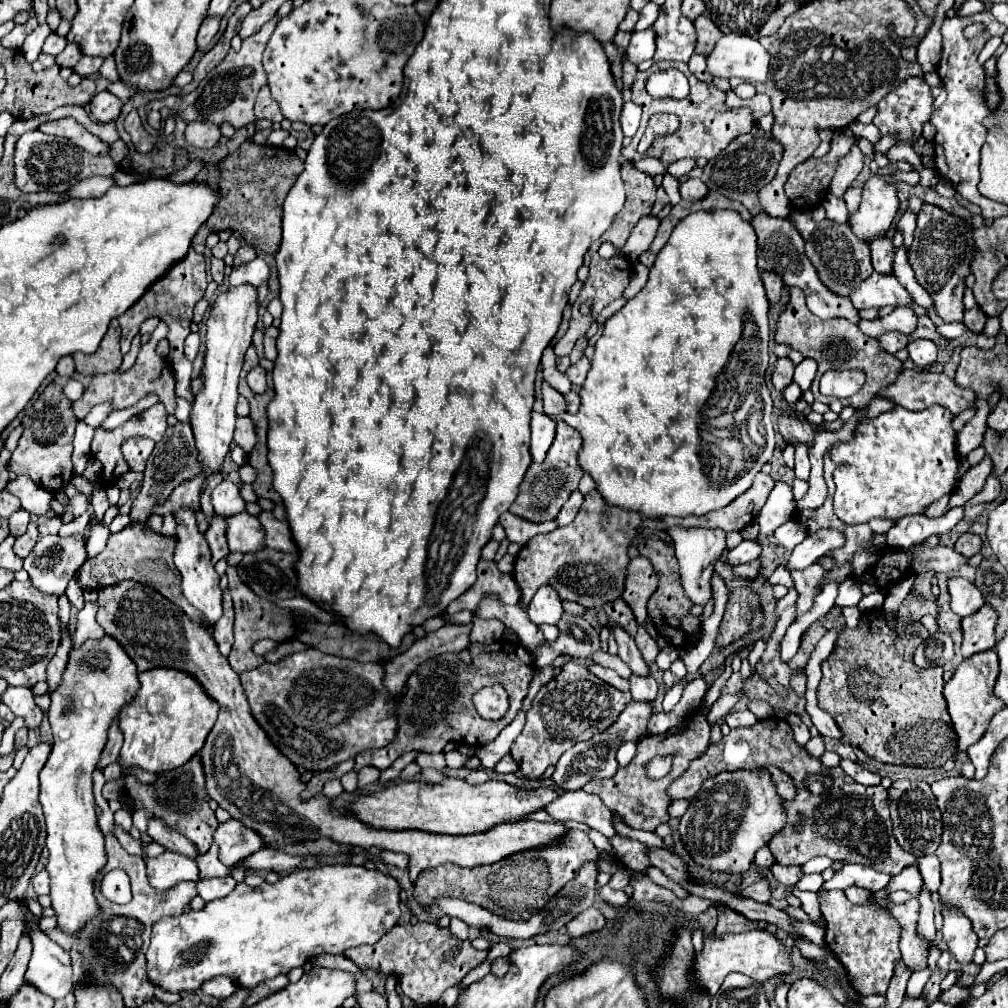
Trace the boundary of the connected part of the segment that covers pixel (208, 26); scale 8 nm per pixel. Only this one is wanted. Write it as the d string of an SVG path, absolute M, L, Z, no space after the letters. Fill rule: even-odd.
M208 16L202 26L200 26L200 32L198 32L198 48L204 48L210 44L210 40L216 36L218 28L220 28L220 16Z

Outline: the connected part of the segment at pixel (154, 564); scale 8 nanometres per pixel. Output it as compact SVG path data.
M128 524L120 532L110 534L106 548L80 568L78 584L84 590L98 590L98 588L118 584L122 580L136 580L140 584L148 584L150 588L156 588L156 592L172 600L178 608L182 608L188 616L192 616L192 620L210 628L204 622L202 614L192 604L188 604L188 600L180 594L180 574L176 572L176 566L172 562L174 548L176 548L176 540L172 536L162 536L154 532L148 524Z

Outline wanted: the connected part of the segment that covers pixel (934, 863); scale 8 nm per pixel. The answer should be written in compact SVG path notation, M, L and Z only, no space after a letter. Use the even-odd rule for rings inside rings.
M934 854L922 856L922 858L918 858L918 866L920 866L920 874L924 878L924 884L932 892L938 892L938 888L940 888L940 862L938 862L938 858Z

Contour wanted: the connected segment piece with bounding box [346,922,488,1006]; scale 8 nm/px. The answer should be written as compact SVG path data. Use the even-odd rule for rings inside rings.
M418 922L416 926L396 924L376 944L350 948L346 956L362 970L372 968L386 976L396 974L404 996L408 996L416 1006L426 1006L436 1004L446 988L460 984L472 968L486 960L488 950L472 948L470 940L460 942L452 938L448 928L440 928L432 922Z

